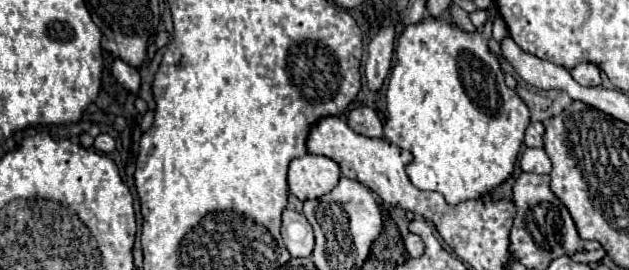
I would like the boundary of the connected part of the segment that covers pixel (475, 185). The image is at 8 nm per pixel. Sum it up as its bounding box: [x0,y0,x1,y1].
[385,16,529,204]

